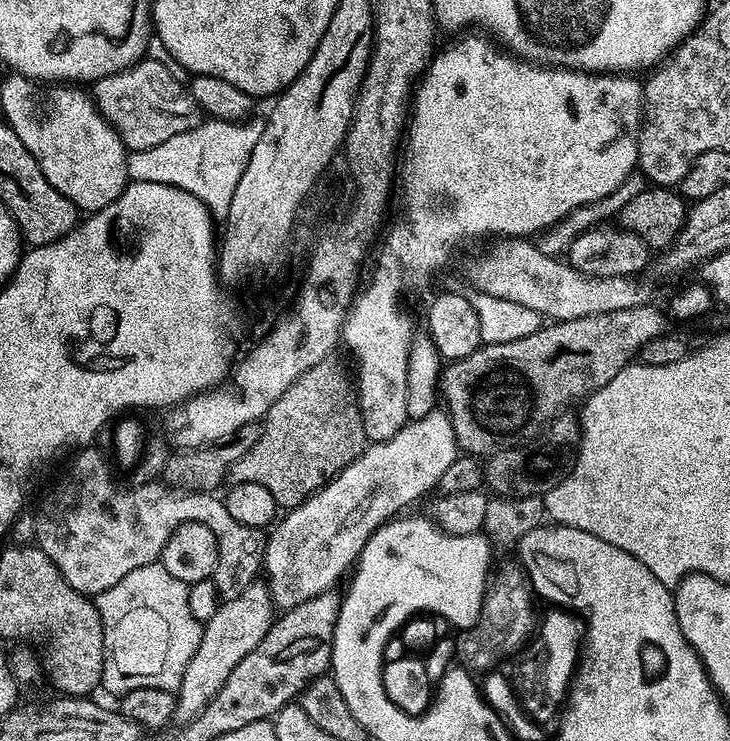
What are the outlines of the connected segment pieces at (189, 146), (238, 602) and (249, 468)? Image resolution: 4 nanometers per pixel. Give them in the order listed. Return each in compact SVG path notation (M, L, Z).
M210 118L206 124L197 123L195 128L174 134L174 138L166 138L162 146L129 152L129 181L162 182L166 186L174 186L202 201L213 217L227 217L234 186L238 186L238 178L242 178L242 170L246 170L246 162L250 162L250 154L258 138L262 138L264 120L256 119L231 122Z
M255 581L234 600L223 601L214 616L205 621L198 650L187 663L186 672L177 691L177 704L173 719L180 724L191 723L225 684L238 662L265 637L274 622L274 602L267 585Z
M329 358L306 371L272 406L262 419L258 442L234 466L228 470L227 479L232 484L258 482L274 494L281 509L291 510L308 500L319 488L335 478L342 469L350 466L364 453L366 437L364 434L364 413L360 411L357 389L348 381L348 372L336 361Z

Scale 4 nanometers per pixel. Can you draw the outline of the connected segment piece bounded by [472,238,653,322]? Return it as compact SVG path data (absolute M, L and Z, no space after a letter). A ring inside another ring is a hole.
M524 238L497 241L494 251L486 255L472 272L472 287L477 293L518 303L551 321L610 313L638 308L653 301L652 290L631 277L589 277L565 261L558 262Z

